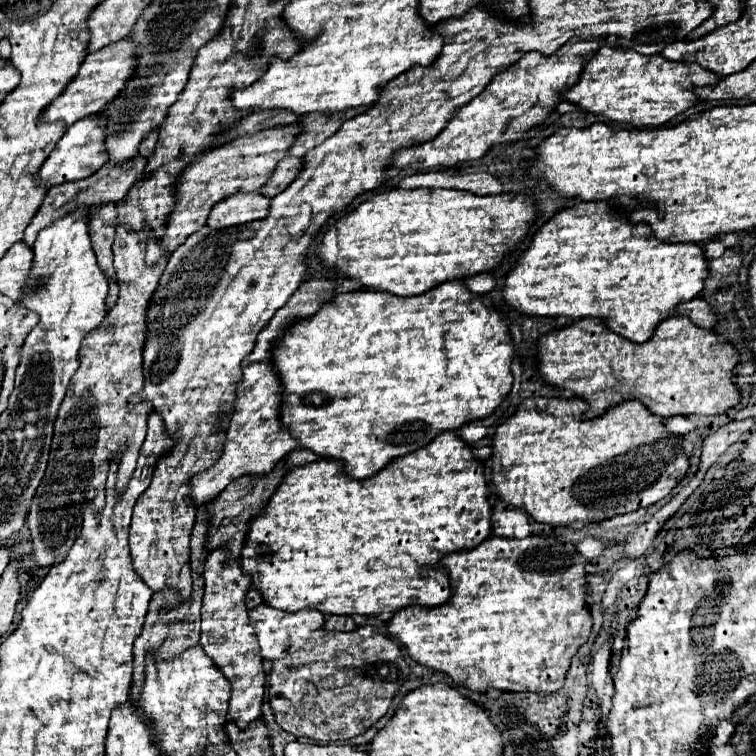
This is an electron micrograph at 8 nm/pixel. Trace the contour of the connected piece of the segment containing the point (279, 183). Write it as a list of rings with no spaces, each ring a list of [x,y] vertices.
[[[284,158],[276,170],[270,174],[268,182],[260,188],[262,194],[266,194],[266,198],[272,198],[276,194],[280,194],[284,190],[284,186],[288,186],[292,182],[292,178],[298,176],[298,166],[302,164],[302,158]]]

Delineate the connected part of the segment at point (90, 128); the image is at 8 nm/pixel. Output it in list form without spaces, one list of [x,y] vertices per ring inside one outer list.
[[[88,116],[84,120],[78,120],[72,124],[64,136],[58,140],[56,148],[50,152],[50,156],[44,160],[44,164],[38,168],[36,178],[46,186],[58,186],[64,182],[74,182],[92,176],[98,168],[102,168],[108,162],[108,154],[104,150],[104,122],[96,116]]]

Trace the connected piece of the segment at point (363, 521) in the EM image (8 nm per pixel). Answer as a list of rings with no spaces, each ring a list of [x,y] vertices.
[[[442,432],[438,434],[430,444],[424,448],[410,452],[406,456],[400,456],[392,460],[386,468],[382,468],[378,474],[366,478],[366,480],[354,480],[342,472],[342,466],[336,460],[316,460],[306,466],[298,466],[290,470],[268,504],[264,506],[264,512],[258,514],[256,518],[250,520],[246,542],[242,548],[242,558],[240,558],[240,568],[244,574],[252,578],[252,588],[262,594],[264,604],[276,608],[276,610],[286,610],[286,612],[296,612],[304,608],[316,608],[322,614],[344,614],[344,616],[354,616],[354,614],[382,614],[382,612],[396,612],[400,608],[418,604],[418,606],[438,606],[444,604],[450,598],[450,582],[448,571],[439,565],[440,558],[448,552],[456,552],[462,548],[476,548],[482,540],[490,536],[490,514],[492,506],[486,496],[486,478],[484,478],[484,466],[482,462],[472,454],[472,448],[464,444],[454,432]]]

